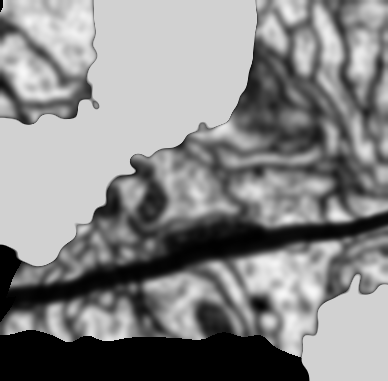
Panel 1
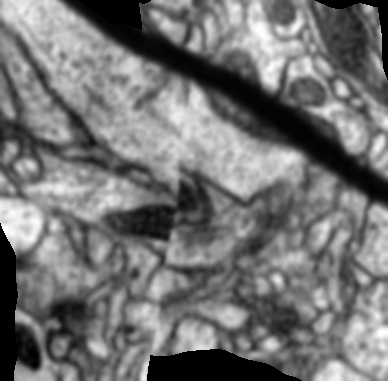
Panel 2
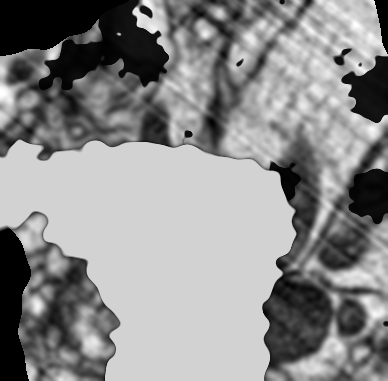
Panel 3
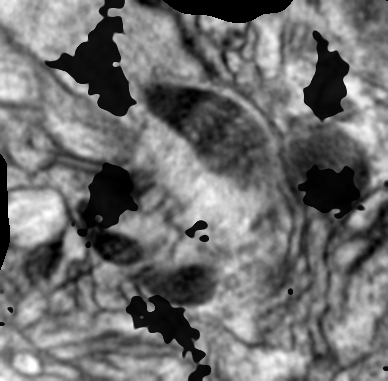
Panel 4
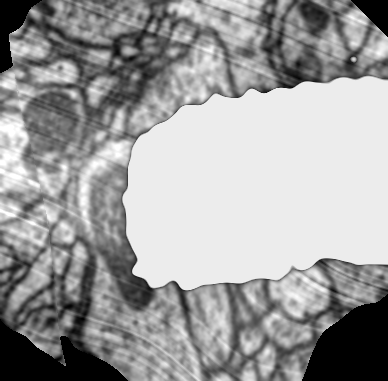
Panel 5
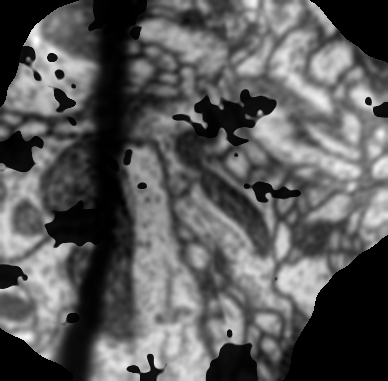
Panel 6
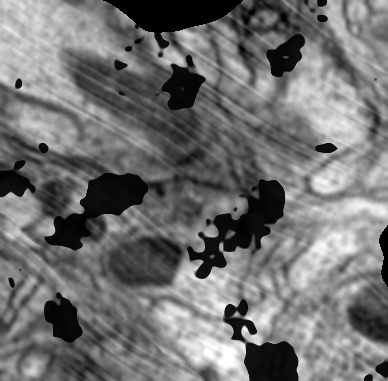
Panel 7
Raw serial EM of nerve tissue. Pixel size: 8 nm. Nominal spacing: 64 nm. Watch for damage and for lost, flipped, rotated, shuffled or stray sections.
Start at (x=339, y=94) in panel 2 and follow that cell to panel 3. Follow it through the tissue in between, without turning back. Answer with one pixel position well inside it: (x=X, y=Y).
(x=359, y=353)

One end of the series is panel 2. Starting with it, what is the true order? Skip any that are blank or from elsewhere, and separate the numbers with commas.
2, 3, 6, 4, 5, 7, 1

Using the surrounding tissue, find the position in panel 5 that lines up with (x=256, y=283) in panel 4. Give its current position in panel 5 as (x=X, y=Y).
(x=177, y=90)

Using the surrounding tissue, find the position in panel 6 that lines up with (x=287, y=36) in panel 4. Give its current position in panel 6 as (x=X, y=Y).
(x=46, y=337)

